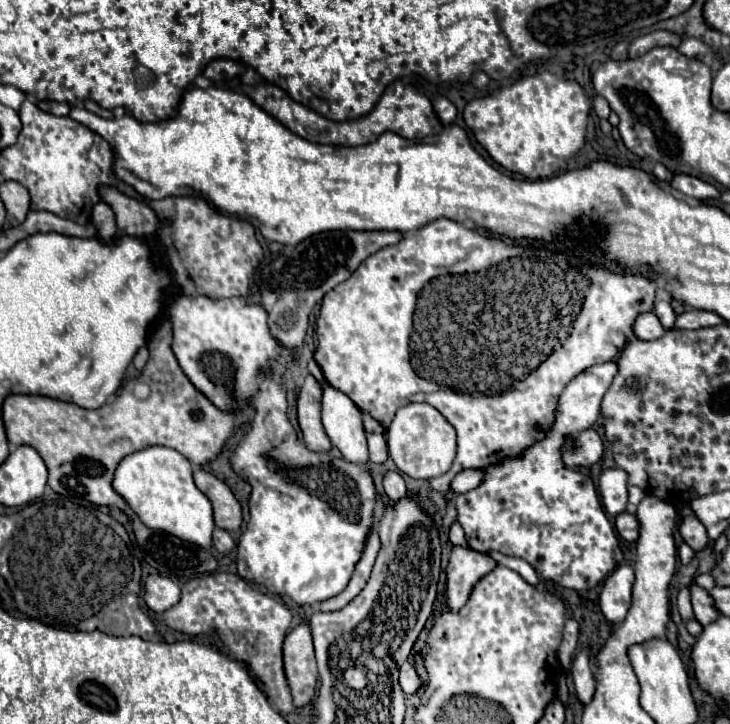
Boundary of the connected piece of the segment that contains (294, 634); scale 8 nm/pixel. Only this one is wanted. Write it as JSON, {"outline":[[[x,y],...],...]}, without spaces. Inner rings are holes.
{"outline":[[[301,623],[289,631],[283,643],[283,663],[295,707],[307,705],[315,695],[317,663],[309,625]]]}

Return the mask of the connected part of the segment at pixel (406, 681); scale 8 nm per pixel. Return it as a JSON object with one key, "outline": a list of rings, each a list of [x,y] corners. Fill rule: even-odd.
{"outline":[[[405,661],[401,667],[399,667],[399,683],[401,683],[401,689],[407,693],[407,695],[415,695],[421,687],[423,687],[423,681],[413,665],[413,661]]]}

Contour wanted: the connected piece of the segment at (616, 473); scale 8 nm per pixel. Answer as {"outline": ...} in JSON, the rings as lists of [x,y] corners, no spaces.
{"outline":[[[611,467],[601,473],[599,493],[609,515],[619,515],[627,507],[627,473],[621,467]]]}

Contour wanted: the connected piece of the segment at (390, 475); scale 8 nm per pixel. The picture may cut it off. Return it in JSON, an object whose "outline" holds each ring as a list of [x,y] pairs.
{"outline":[[[387,471],[385,477],[383,477],[383,487],[385,487],[385,493],[389,495],[389,499],[393,501],[399,501],[401,497],[405,497],[407,489],[405,489],[405,481],[399,473],[395,471]]]}

